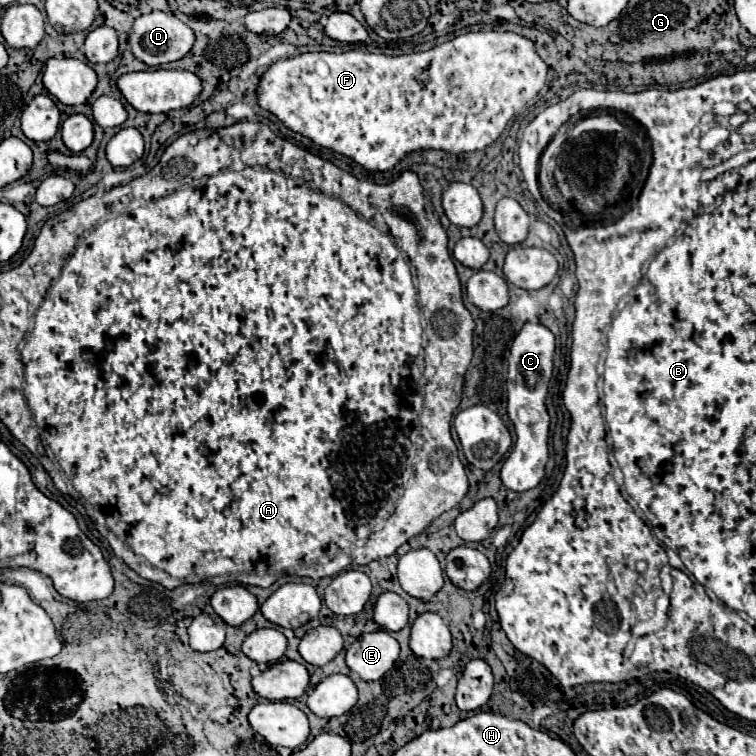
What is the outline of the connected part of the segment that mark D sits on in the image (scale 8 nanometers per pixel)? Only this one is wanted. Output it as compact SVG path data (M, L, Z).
M154 11L134 19L134 25L128 37L128 47L132 55L144 61L146 65L162 65L162 63L178 61L192 49L192 45L194 45L192 29L186 23L182 23L178 17L174 17L172 13L162 13L162 11Z

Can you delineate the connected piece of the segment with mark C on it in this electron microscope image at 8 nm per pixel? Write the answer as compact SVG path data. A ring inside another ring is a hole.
M526 323L516 335L510 359L508 359L508 417L514 423L516 445L508 455L500 477L502 483L512 491L534 489L542 477L548 461L548 433L550 433L550 415L544 405L548 395L548 383L552 377L552 359L554 359L554 335L542 323Z

